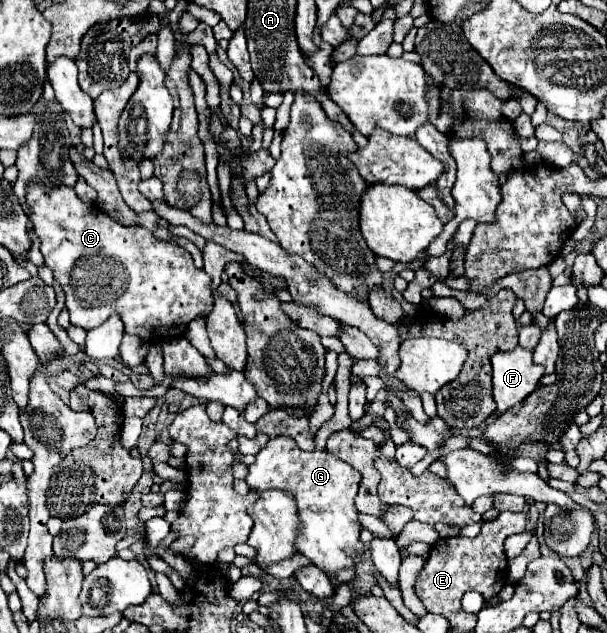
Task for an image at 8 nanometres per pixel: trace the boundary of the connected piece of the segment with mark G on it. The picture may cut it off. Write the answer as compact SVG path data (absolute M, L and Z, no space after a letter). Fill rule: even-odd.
M280 435L270 439L266 447L256 455L256 461L248 465L246 483L256 491L280 489L296 499L302 531L296 539L298 551L314 565L324 569L332 579L332 585L338 587L340 583L336 579L336 573L342 569L358 567L364 553L364 543L360 541L360 513L354 507L360 477L360 471L340 461L338 457L326 451L302 451L292 437ZM348 547L354 549L354 555L346 553Z

